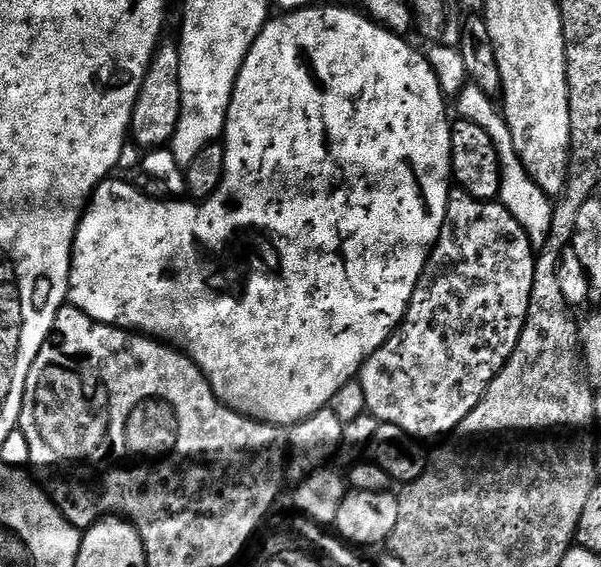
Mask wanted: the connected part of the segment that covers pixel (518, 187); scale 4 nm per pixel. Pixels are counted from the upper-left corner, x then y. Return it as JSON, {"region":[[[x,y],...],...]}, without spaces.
{"region":[[[474,86],[466,87],[458,97],[458,114],[464,121],[475,122],[484,128],[491,137],[493,147],[496,148],[497,160],[500,164],[500,192],[498,199],[505,206],[517,223],[525,230],[529,242],[535,250],[540,250],[550,236],[551,220],[553,219],[553,207],[550,197],[535,185],[529,178],[529,173],[523,168],[514,150],[514,141],[510,138],[510,129],[507,128],[505,117],[500,109],[493,106],[494,102]]]}

